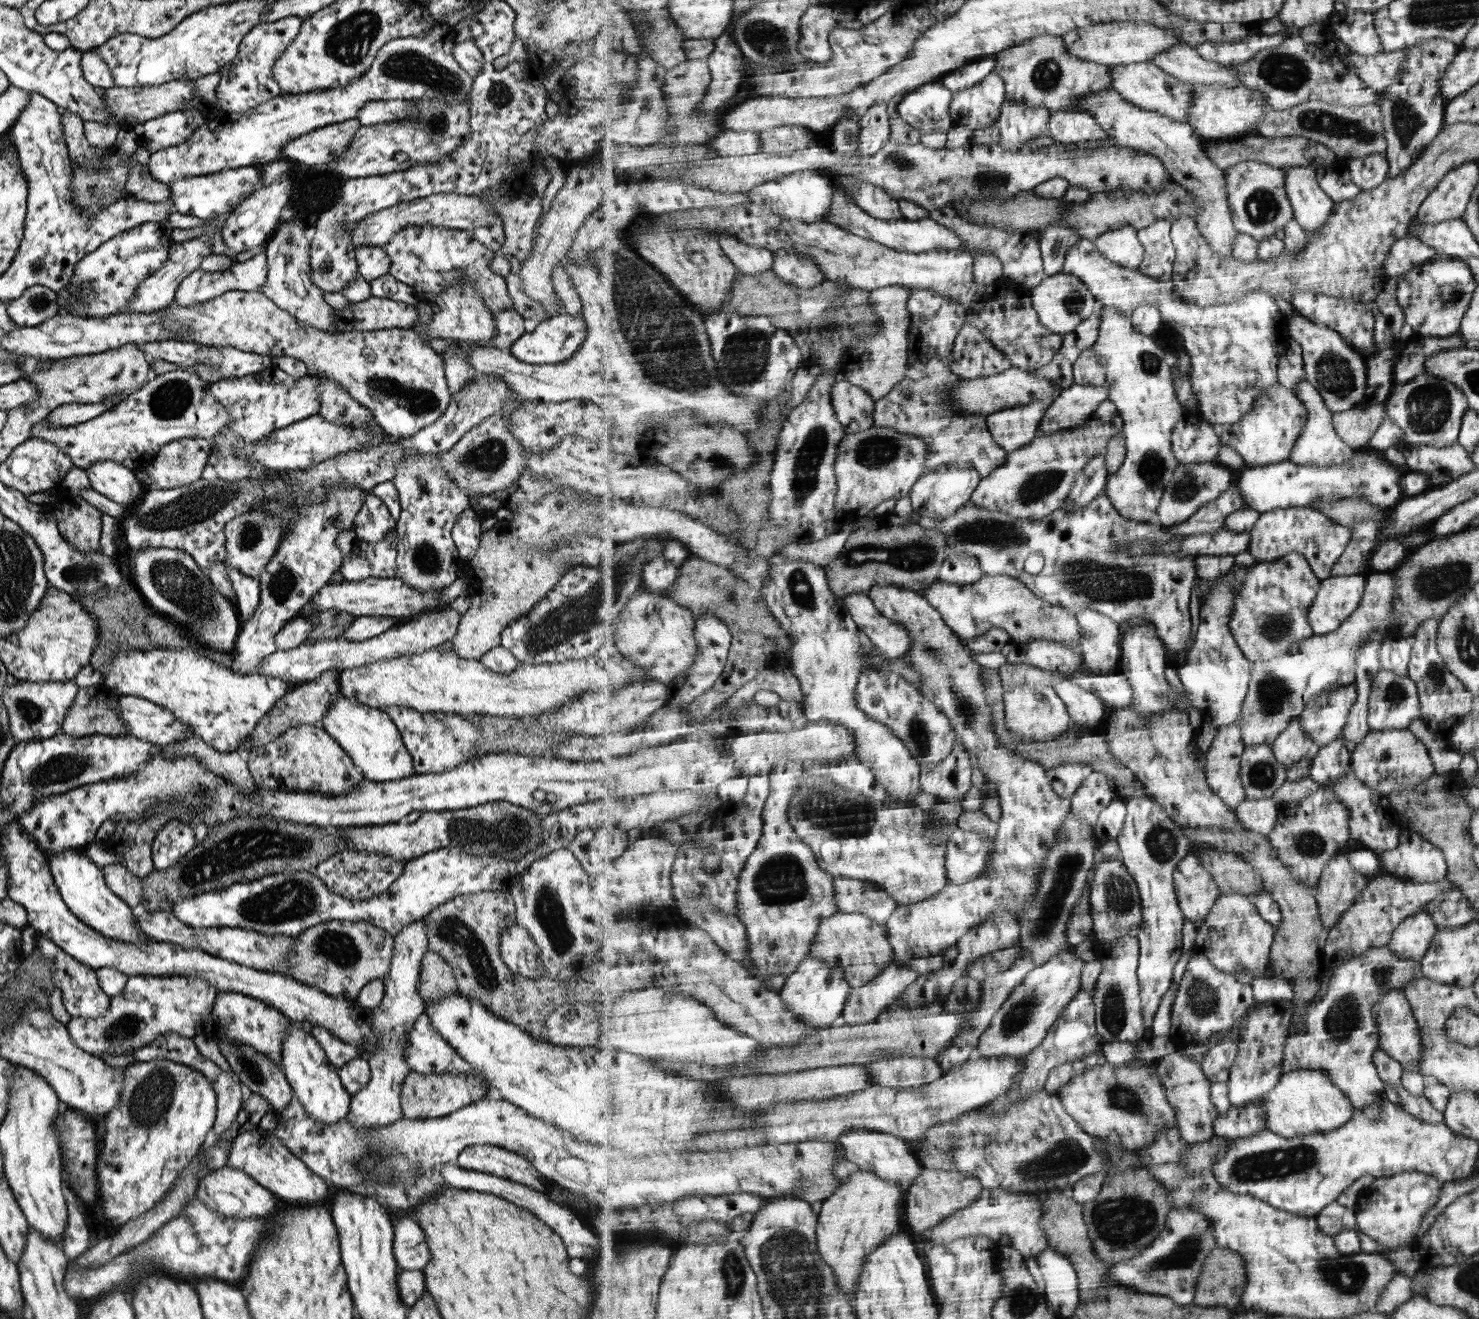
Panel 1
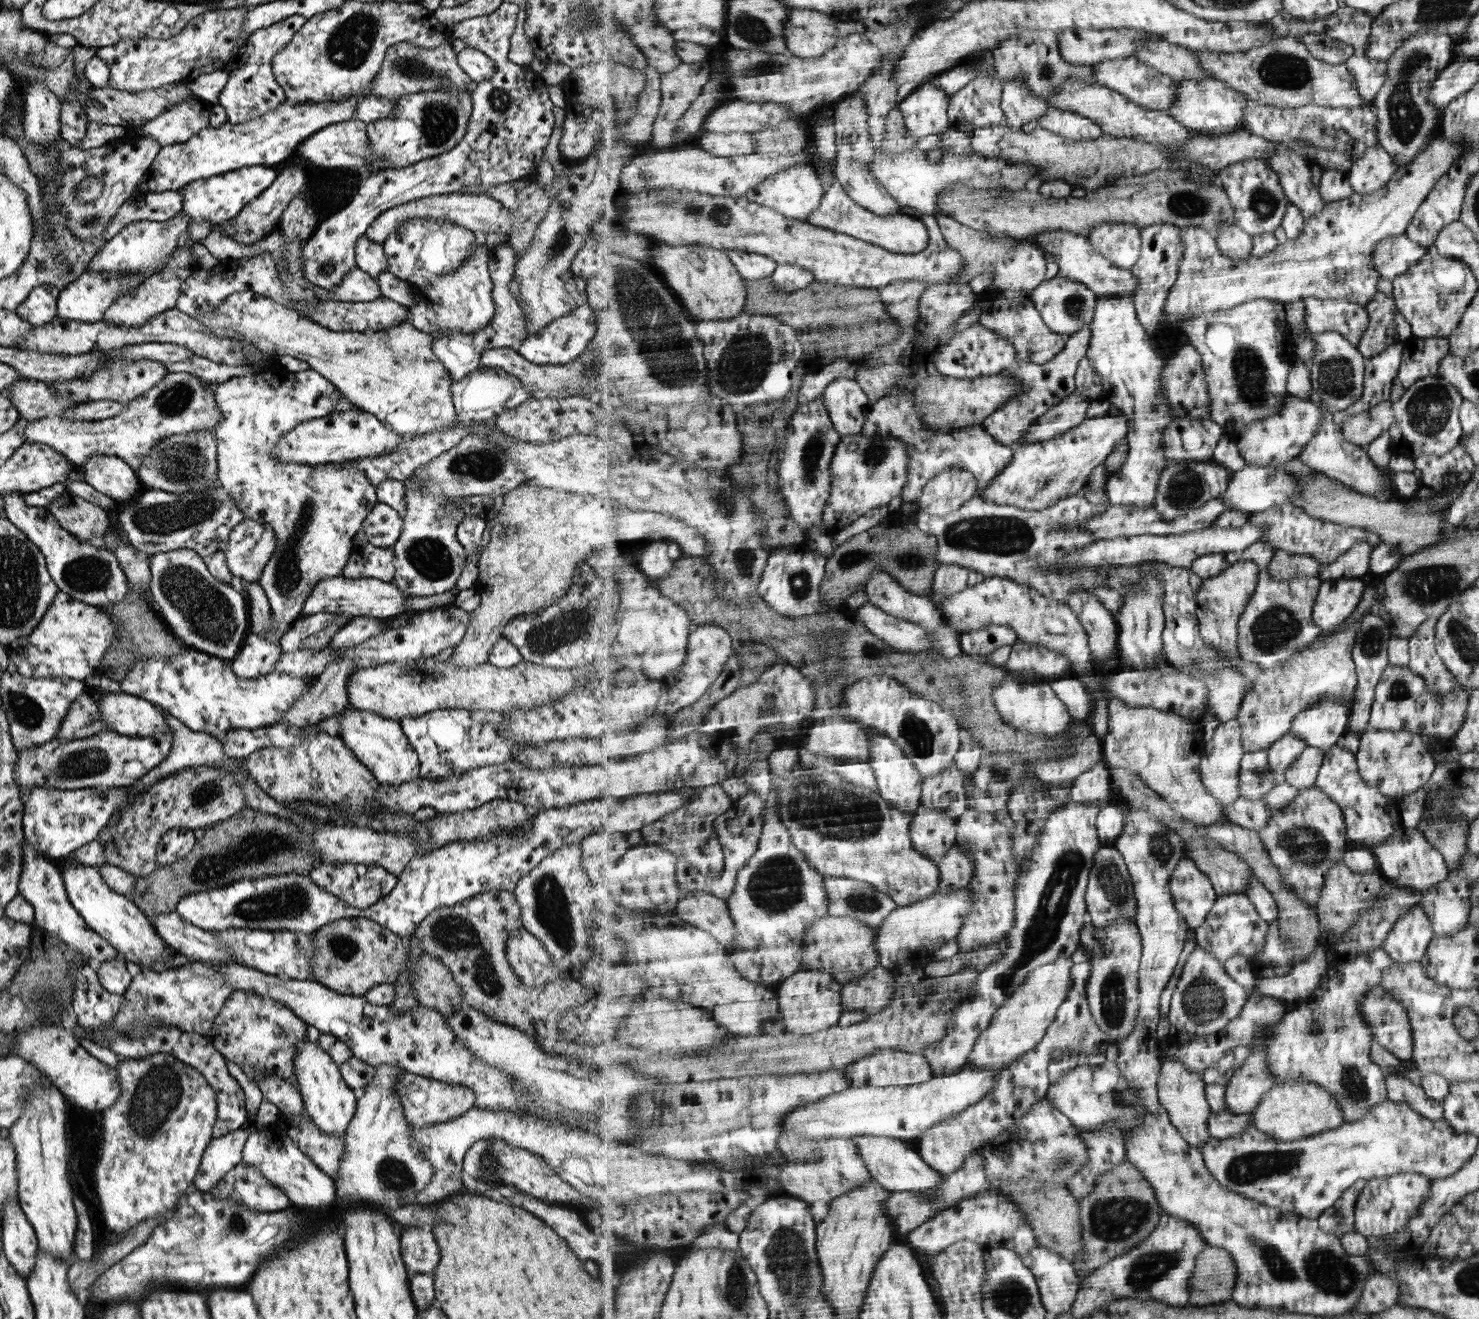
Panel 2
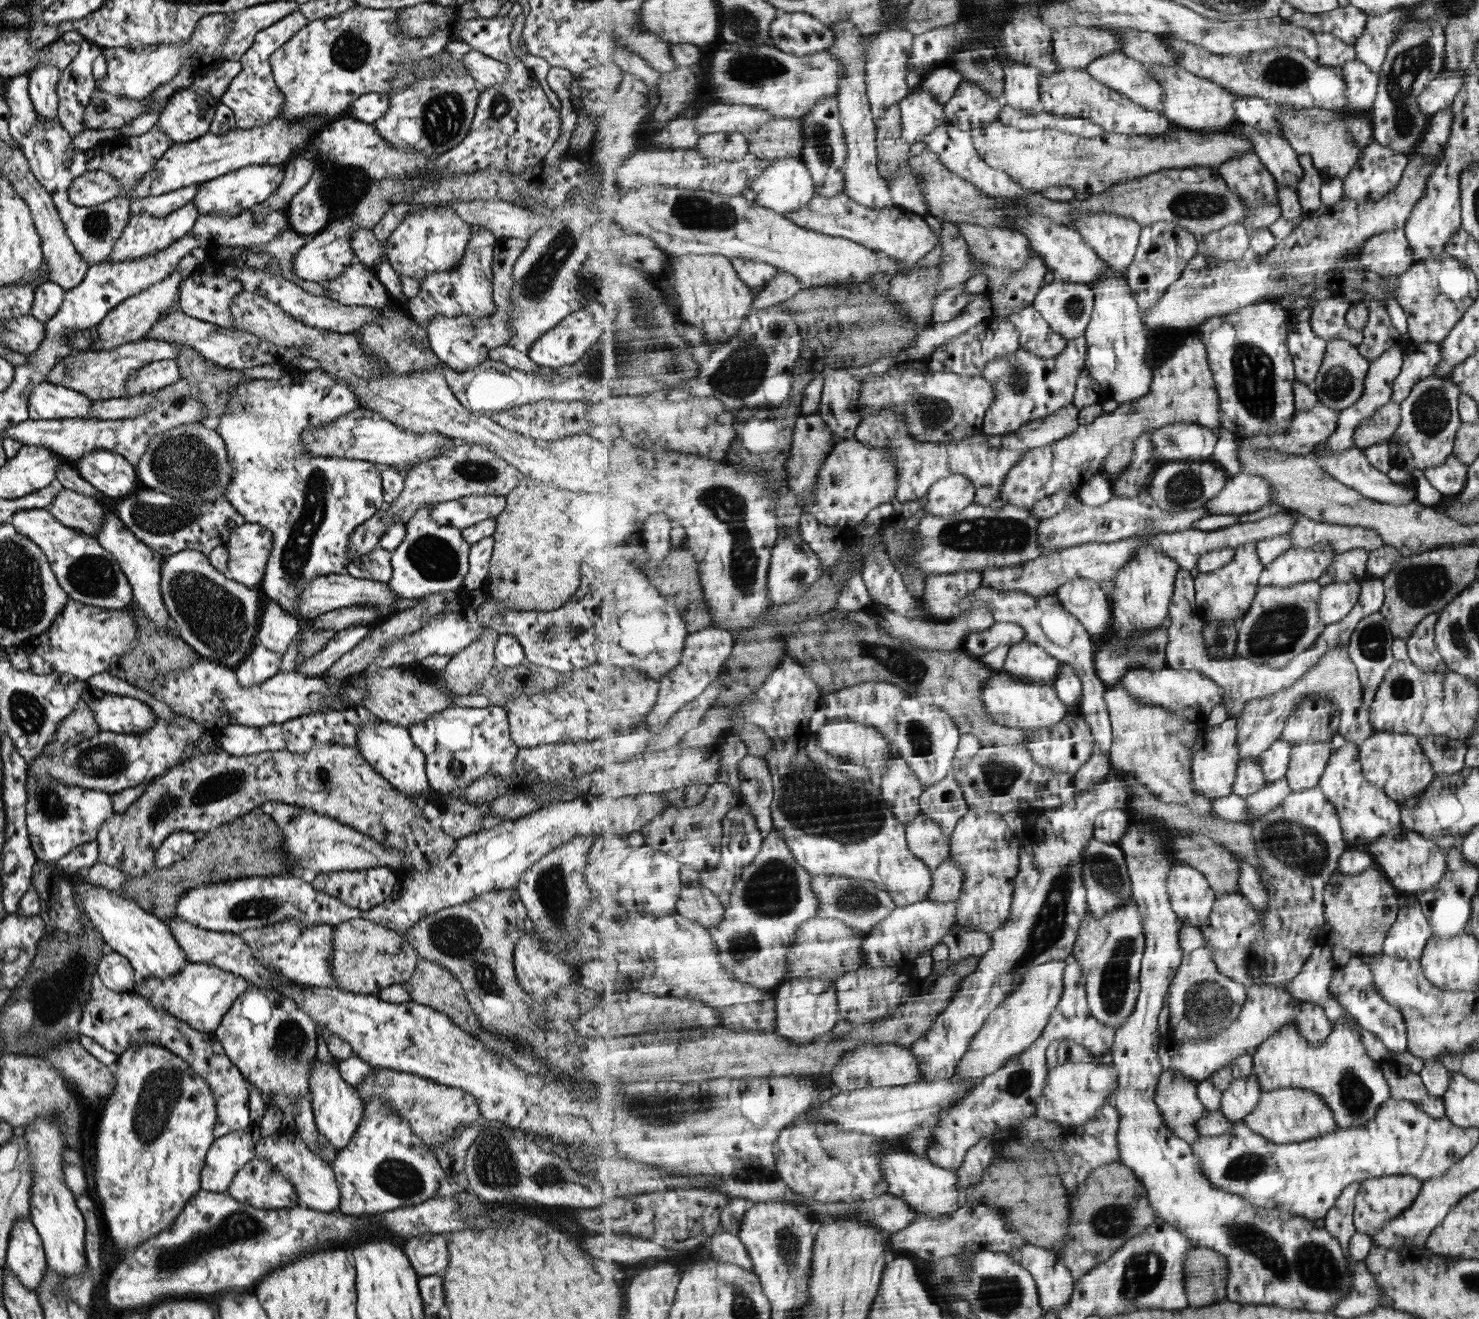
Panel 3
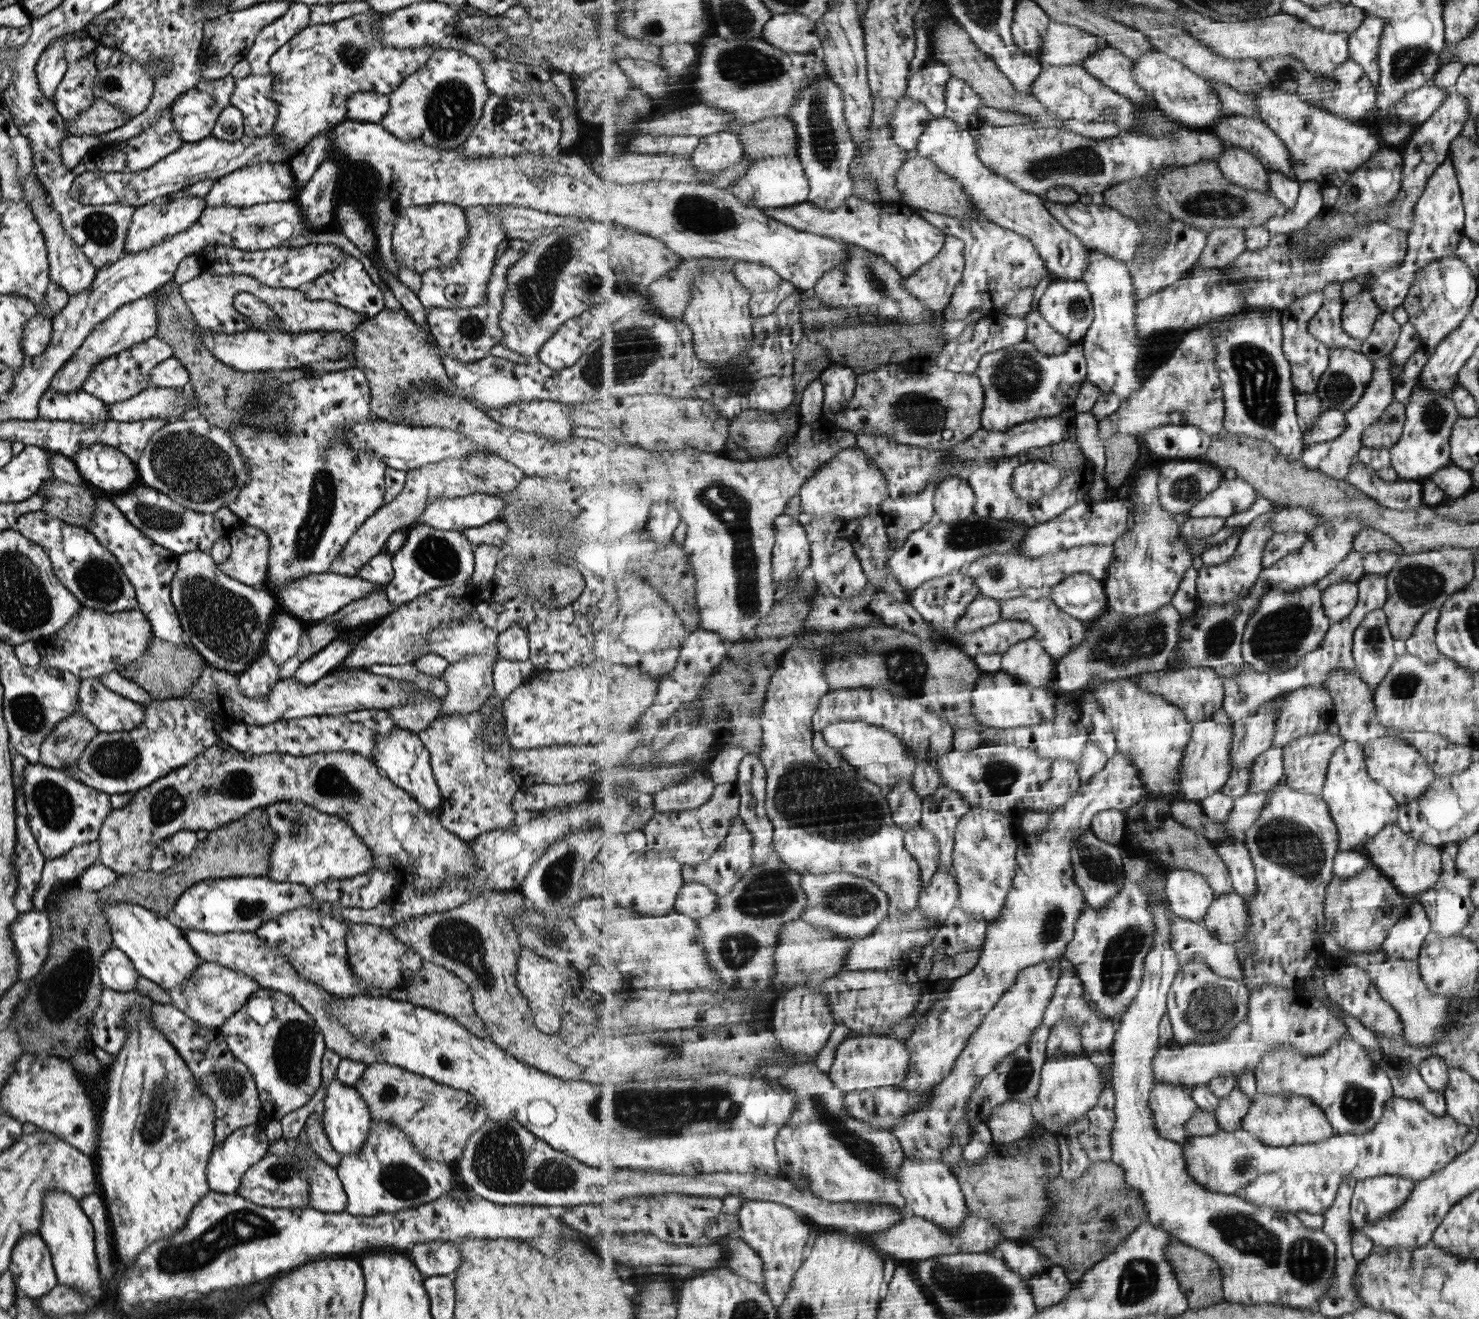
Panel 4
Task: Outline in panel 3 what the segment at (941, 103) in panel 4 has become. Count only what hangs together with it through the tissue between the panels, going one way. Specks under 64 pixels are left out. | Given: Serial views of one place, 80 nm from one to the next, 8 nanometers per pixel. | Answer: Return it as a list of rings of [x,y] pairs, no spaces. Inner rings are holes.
[[[948,65],[937,68],[925,75],[922,82],[914,90],[930,92],[945,106],[946,102],[953,98],[964,80],[966,80],[965,76],[961,76],[959,70],[955,70]]]

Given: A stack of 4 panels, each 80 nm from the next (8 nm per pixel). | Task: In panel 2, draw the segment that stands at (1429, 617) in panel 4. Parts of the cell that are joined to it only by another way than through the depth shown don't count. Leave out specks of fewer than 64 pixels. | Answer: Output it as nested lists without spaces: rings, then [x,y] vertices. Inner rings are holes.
[[[1429,618],[1409,638],[1409,667],[1426,680],[1429,690],[1436,690],[1440,696],[1448,696],[1458,686],[1455,677],[1447,670],[1436,647],[1438,619]]]

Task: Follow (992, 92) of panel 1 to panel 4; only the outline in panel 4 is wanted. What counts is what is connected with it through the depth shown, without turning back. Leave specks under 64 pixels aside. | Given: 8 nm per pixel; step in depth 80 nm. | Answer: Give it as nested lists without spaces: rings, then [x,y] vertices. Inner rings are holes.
[[[954,75],[947,83],[945,96],[946,116],[957,122],[959,127],[974,130],[982,126],[978,110],[986,103],[971,83]]]

